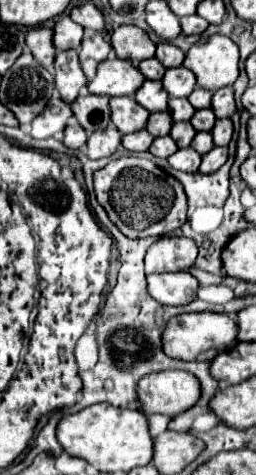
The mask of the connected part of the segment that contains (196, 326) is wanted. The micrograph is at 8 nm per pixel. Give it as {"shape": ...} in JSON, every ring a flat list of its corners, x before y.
{"shape":[[214,312,178,314,166,322,166,330,162,332,162,350,170,358,210,362,222,350,228,350,236,344,236,334,238,334,238,324,232,322,232,318,226,314,214,314]]}

